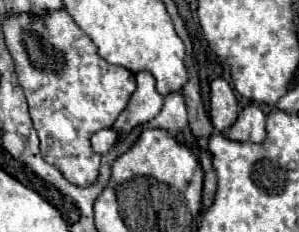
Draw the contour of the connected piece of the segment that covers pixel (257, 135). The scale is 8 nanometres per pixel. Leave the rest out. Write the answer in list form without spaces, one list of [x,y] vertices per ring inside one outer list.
[[[257,104],[243,108],[235,124],[227,130],[227,136],[237,142],[263,142],[265,140],[265,122],[267,116]]]

